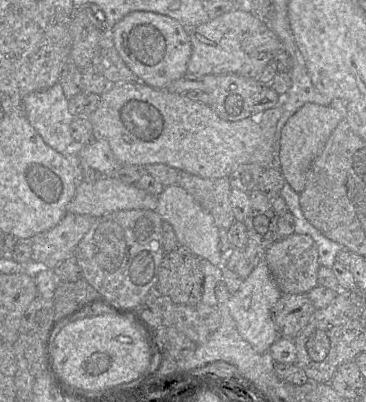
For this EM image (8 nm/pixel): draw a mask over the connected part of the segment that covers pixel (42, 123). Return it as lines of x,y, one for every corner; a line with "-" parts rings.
59,82
48,89
27,94
22,98
22,103
29,123
48,146
59,153
71,152
77,146
70,129
75,116
69,112
68,99

